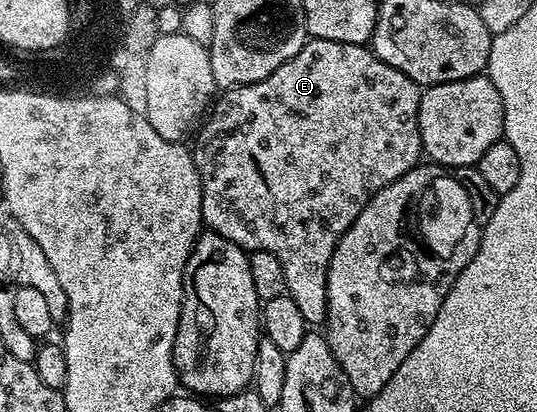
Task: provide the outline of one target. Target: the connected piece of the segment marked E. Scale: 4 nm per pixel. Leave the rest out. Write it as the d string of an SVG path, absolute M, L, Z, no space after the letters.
M310 38L304 44L304 48L300 48L300 52L292 56L292 60L280 64L280 68L276 68L272 76L247 86L227 89L223 94L226 95L213 103L208 117L197 131L198 139L195 140L194 146L192 145L194 163L202 181L202 220L205 229L224 236L224 240L232 240L232 244L241 246L247 252L252 250L272 252L272 256L280 260L280 268L284 268L286 293L292 300L296 300L296 308L300 308L300 316L304 316L307 327L321 327L325 323L328 312L328 268L340 236L344 236L344 232L352 228L356 216L360 216L360 212L377 190L392 184L392 180L404 176L404 172L419 165L423 157L418 127L418 109L422 90L411 78L404 76L404 72L392 68L392 64L384 64L384 60L375 56L369 45L344 44L340 40Z

